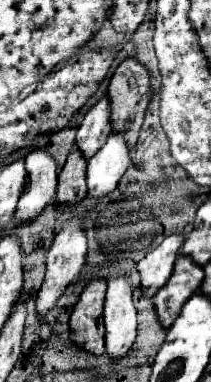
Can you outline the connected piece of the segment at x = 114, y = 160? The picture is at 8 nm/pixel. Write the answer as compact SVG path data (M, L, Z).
M110 132L104 146L88 160L88 194L100 198L112 192L130 164L130 148L122 132Z

